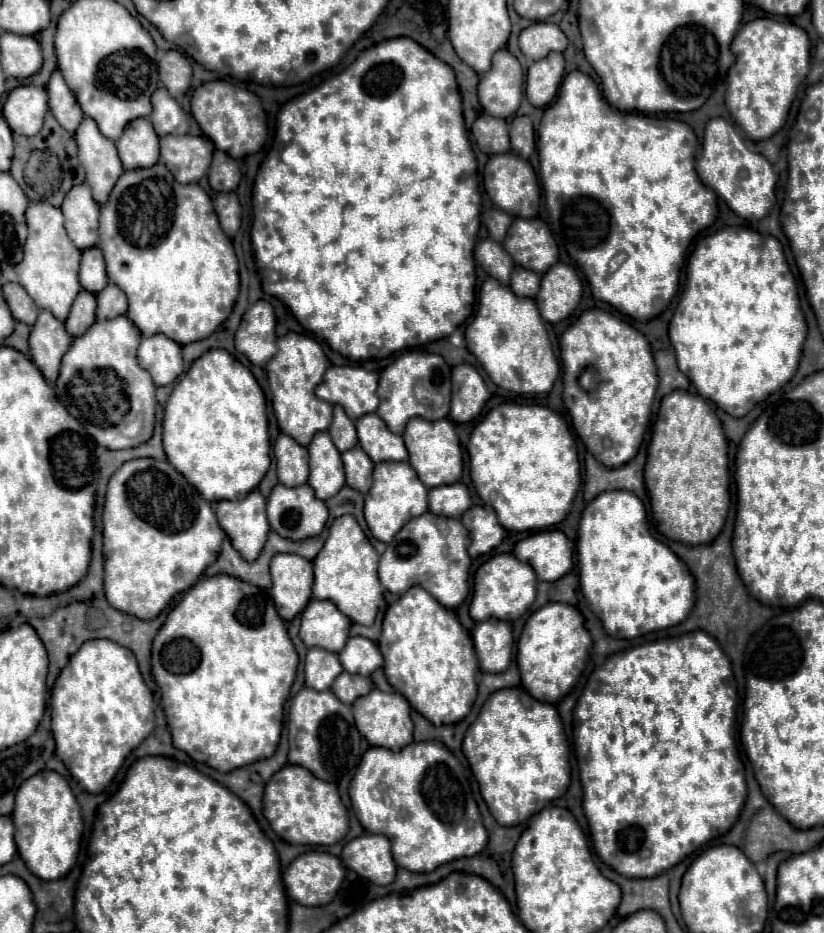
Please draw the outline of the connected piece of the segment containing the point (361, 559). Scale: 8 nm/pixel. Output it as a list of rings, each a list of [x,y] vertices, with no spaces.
[[[353,516],[337,518],[329,528],[329,536],[321,552],[313,560],[313,598],[329,598],[353,622],[371,626],[377,616],[379,604],[383,602],[383,588],[377,578],[377,562],[379,554],[357,524],[357,520]]]

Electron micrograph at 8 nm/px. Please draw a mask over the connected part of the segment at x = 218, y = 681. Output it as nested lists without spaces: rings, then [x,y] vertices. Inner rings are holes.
[[[227,574],[199,580],[171,610],[153,640],[151,652],[153,676],[161,688],[167,726],[175,748],[219,772],[231,772],[273,756],[281,738],[283,704],[295,680],[297,664],[299,656],[285,622],[279,618],[265,590]]]

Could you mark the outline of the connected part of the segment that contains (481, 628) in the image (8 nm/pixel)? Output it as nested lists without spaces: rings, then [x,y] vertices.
[[[479,622],[473,628],[473,644],[483,672],[505,672],[511,664],[513,634],[507,622]]]

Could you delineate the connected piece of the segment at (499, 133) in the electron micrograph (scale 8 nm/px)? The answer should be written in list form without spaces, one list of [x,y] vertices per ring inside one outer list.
[[[481,114],[473,128],[471,128],[477,148],[485,154],[501,154],[511,150],[511,140],[509,140],[509,126],[507,120],[503,118],[493,118],[489,114]]]

